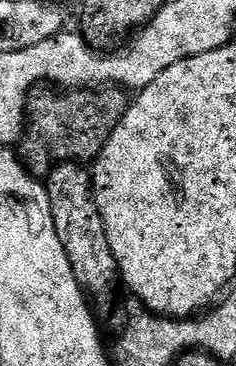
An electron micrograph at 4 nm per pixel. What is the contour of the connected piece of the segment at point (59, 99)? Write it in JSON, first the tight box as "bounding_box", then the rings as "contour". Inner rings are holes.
{"bounding_box":[18,86,129,178],"contour":[[[56,86],[33,88],[28,94],[24,135],[18,141],[18,155],[21,162],[37,178],[47,177],[48,173],[59,164],[91,165],[114,134],[118,122],[122,122],[129,103],[129,93],[119,86],[95,86],[71,90],[61,90]]]}

